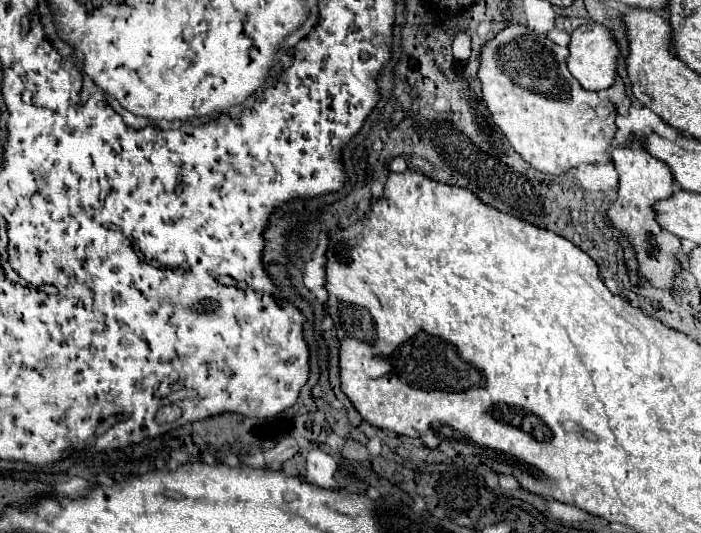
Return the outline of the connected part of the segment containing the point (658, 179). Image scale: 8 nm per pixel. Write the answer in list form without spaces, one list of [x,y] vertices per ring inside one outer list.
[[[639,145],[615,147],[611,151],[611,157],[619,173],[619,189],[617,201],[611,203],[607,209],[607,217],[613,227],[631,243],[639,263],[639,277],[643,277],[649,285],[657,289],[669,289],[675,285],[675,277],[681,269],[681,239],[673,233],[667,233],[655,221],[653,203],[659,199],[667,199],[673,193],[673,175],[663,161],[651,157]]]

